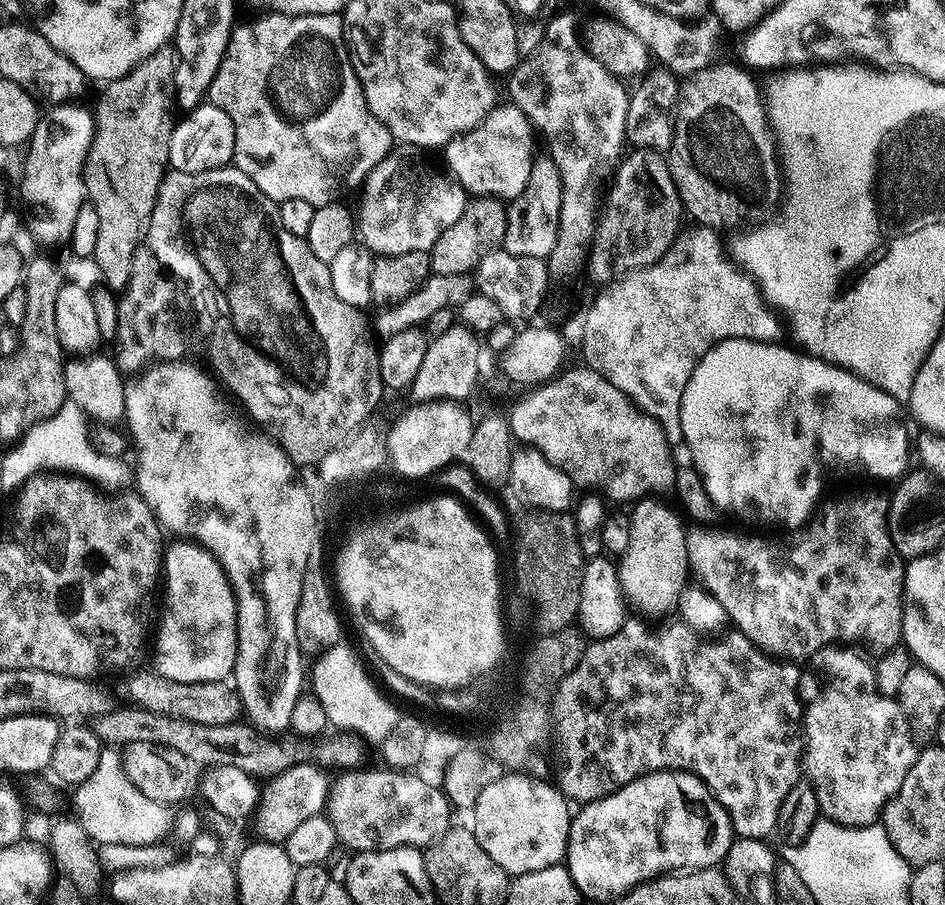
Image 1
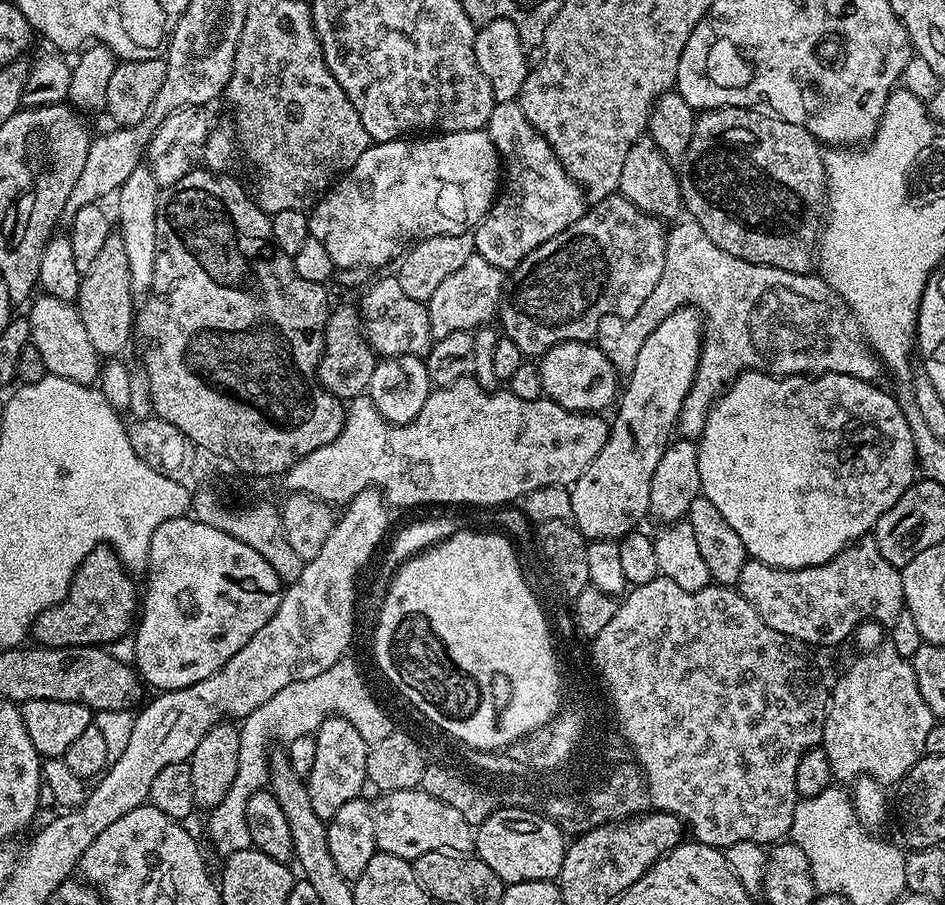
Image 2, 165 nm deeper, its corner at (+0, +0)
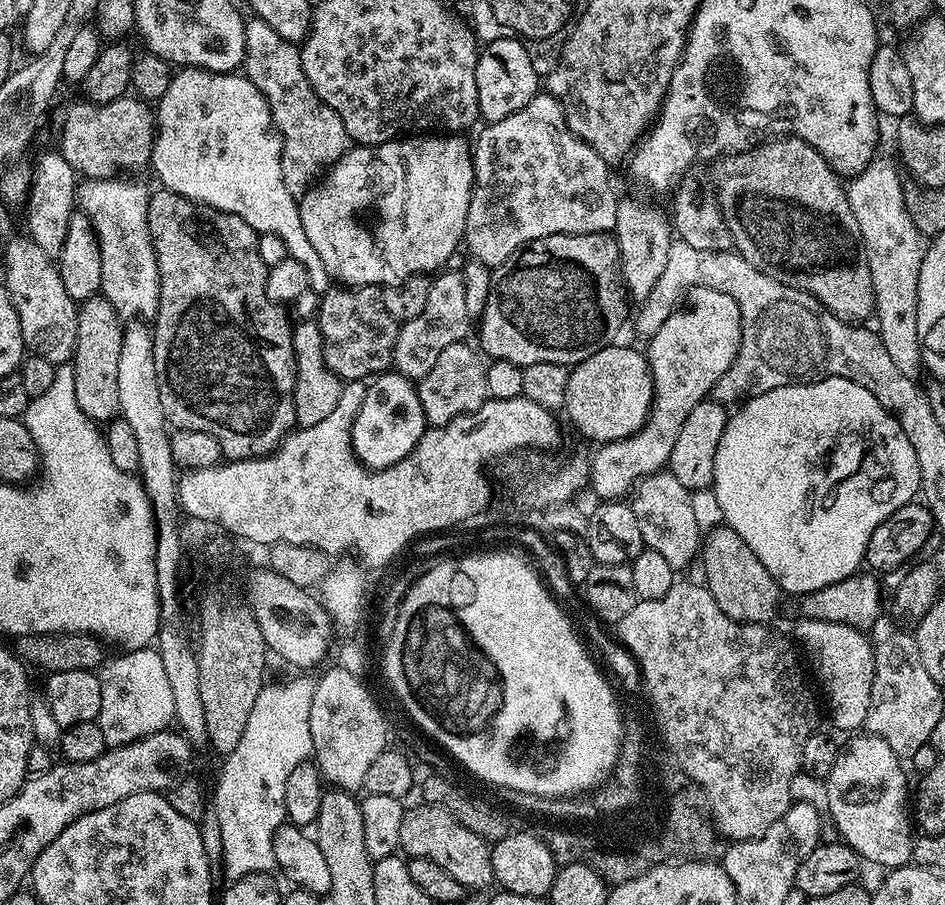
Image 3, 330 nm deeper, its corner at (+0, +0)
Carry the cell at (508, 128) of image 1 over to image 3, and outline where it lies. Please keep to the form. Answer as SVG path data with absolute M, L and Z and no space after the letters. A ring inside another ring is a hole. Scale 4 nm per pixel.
M460 134L436 135L440 136L420 136L417 140L397 138L375 146L349 147L348 151L315 181L303 196L299 197L302 230L306 230L306 238L310 238L310 246L314 246L314 250L318 250L318 258L322 258L322 266L326 266L328 275L333 281L344 286L399 284L401 280L411 276L432 274L443 269L447 265L444 263L455 254L456 247L461 247L464 238L464 227L466 226L466 214L470 210L470 198L476 183L474 170L472 169L470 144L469 141L467 144L463 140L465 137Z

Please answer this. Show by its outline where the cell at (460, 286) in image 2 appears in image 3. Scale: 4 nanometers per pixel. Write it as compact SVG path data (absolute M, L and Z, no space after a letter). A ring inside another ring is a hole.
M444 270L432 280L426 307L418 318L410 318L399 325L396 345L393 346L392 364L407 380L418 382L434 366L438 354L456 340L467 337L470 317L466 310L466 286L459 271ZM441 275L441 276L440 276ZM440 276L440 277L439 277Z

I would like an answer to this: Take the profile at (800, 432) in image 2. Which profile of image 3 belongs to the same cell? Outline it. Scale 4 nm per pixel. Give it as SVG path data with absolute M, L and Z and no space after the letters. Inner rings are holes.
M827 376L825 380L809 380L802 384L778 386L778 390L766 390L766 394L751 396L743 401L729 415L722 442L718 444L718 454L714 456L711 491L716 493L718 506L722 506L723 523L736 531L742 542L750 546L750 550L754 550L758 562L762 562L762 566L770 570L770 574L785 593L793 592L796 598L803 598L810 592L834 586L834 582L842 582L848 576L856 575L865 563L864 555L874 530L878 530L878 526L886 522L890 514L917 499L920 492L920 467L918 454L914 454L914 446L910 446L910 438L906 438L906 430L902 430L900 423L886 410L886 406L882 406L882 402L878 402L878 398L860 400L858 382L841 376Z

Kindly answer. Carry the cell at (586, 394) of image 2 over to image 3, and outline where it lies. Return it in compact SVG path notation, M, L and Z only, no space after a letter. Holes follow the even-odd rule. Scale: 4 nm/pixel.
M613 342L608 347L590 354L590 358L571 365L566 386L564 408L572 419L572 424L588 440L596 440L597 445L609 444L627 436L633 436L643 428L648 412L652 409L652 370L648 365L645 353L636 348L619 348Z

